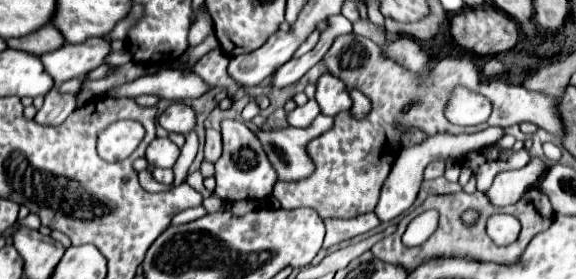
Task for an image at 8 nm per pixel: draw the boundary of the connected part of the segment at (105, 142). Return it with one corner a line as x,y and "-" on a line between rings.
119,120
109,124
97,138
97,154
105,162
121,162
135,152
145,136
145,128
137,120

